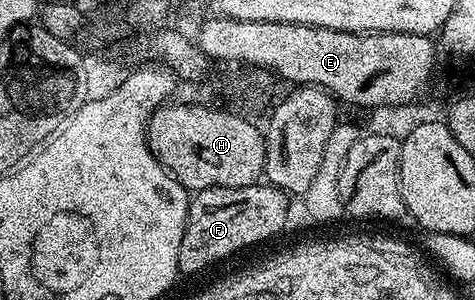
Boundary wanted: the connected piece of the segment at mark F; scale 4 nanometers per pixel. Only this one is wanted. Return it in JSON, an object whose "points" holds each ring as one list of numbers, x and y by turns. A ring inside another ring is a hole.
{"points":[[255,183,249,187,211,187,197,191,188,204,188,220,178,249,178,265,186,276,276,235,288,219,289,196,277,187]]}

